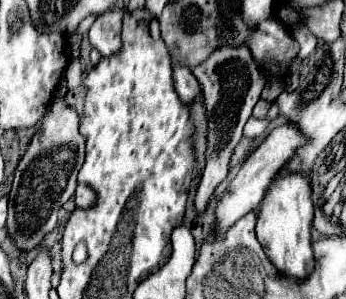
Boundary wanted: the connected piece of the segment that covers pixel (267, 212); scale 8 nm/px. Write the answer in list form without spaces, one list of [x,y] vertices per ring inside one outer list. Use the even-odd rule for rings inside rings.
[[[280,172],[276,180],[268,186],[256,222],[256,236],[262,244],[266,256],[276,266],[278,272],[304,280],[314,270],[310,228],[314,218],[314,204],[310,196],[310,180],[302,172]]]

